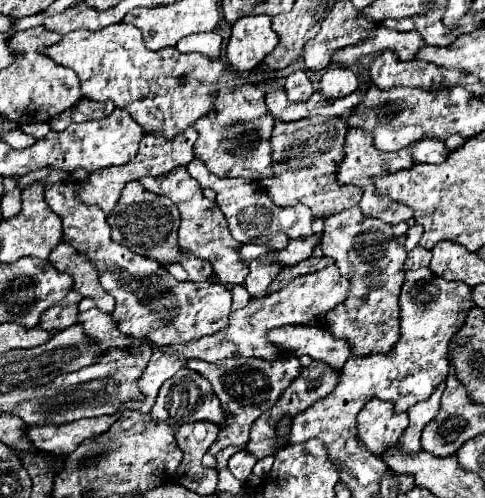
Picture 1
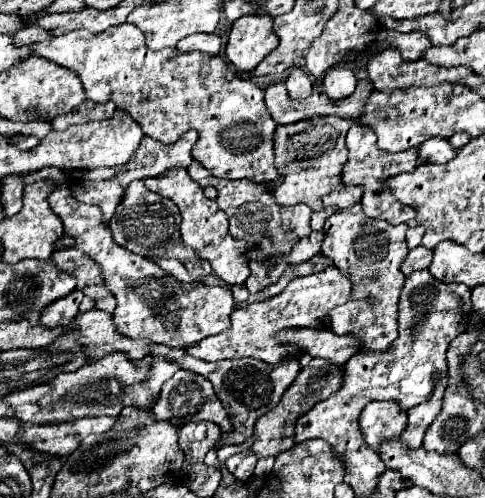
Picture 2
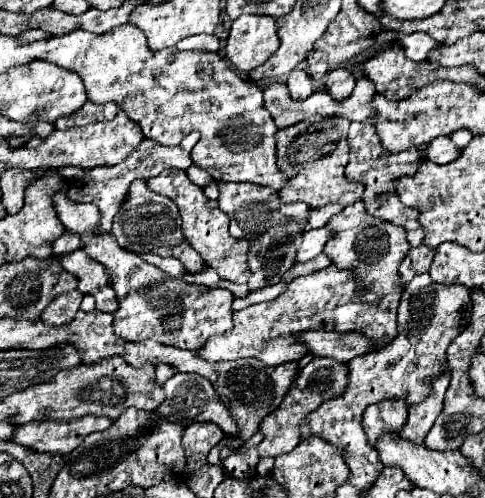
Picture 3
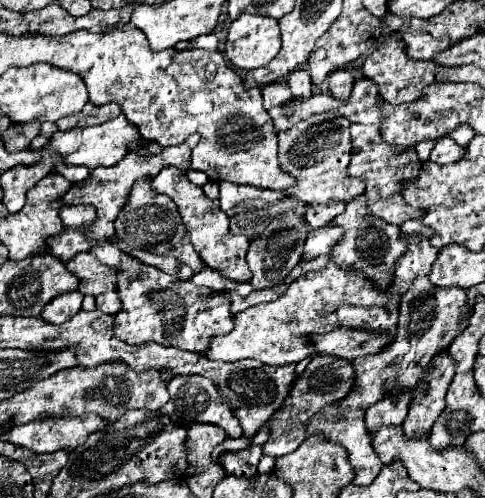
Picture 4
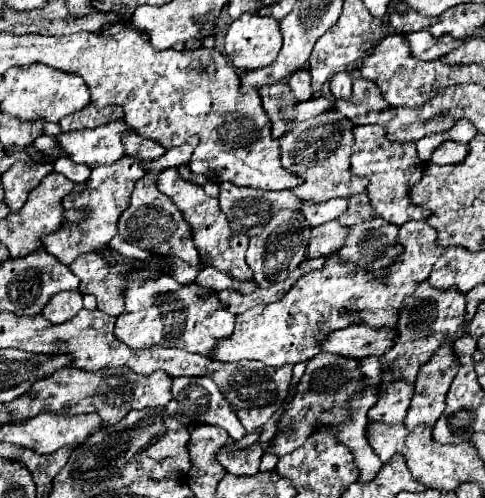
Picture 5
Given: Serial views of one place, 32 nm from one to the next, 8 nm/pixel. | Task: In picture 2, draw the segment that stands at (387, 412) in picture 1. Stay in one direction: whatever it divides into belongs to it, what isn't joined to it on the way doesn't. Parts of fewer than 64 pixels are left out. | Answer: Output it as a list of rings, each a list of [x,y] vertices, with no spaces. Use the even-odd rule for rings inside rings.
[[[370,402],[368,408],[360,414],[360,428],[366,438],[366,444],[374,450],[380,448],[380,442],[392,438],[396,440],[406,428],[406,410],[396,402]]]

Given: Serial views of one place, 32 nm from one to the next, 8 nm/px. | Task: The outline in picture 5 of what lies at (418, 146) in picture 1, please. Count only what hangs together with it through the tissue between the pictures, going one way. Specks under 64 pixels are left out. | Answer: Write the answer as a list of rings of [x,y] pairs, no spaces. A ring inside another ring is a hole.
[[[444,142],[440,148],[432,152],[432,164],[460,164],[468,156],[468,144]]]

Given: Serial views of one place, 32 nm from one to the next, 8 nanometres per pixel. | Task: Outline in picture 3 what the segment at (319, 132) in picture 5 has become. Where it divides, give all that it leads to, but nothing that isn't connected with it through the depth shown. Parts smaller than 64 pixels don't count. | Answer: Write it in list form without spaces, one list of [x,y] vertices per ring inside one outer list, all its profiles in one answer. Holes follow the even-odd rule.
[[[328,116],[320,122],[298,122],[290,128],[278,130],[278,158],[290,158],[288,172],[298,172],[292,176],[288,186],[280,190],[282,202],[306,202],[310,208],[322,208],[326,204],[338,202],[348,206],[362,198],[364,184],[352,182],[344,176],[344,168],[348,164],[348,126],[346,118]]]

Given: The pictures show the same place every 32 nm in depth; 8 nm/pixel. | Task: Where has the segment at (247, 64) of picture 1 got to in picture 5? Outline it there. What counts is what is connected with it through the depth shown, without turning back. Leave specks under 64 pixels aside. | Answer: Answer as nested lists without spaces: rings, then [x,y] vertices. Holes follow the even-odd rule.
[[[242,14],[226,34],[226,54],[236,68],[256,70],[268,66],[280,52],[282,36],[270,16]]]

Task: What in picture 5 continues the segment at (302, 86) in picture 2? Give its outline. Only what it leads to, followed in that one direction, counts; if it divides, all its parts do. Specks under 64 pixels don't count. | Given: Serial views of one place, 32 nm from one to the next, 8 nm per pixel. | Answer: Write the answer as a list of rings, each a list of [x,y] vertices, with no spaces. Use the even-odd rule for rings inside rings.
[[[306,68],[294,72],[294,74],[288,78],[288,84],[290,84],[294,96],[296,96],[300,102],[310,100],[310,80],[312,80],[312,78],[310,78],[310,72],[308,72]]]

